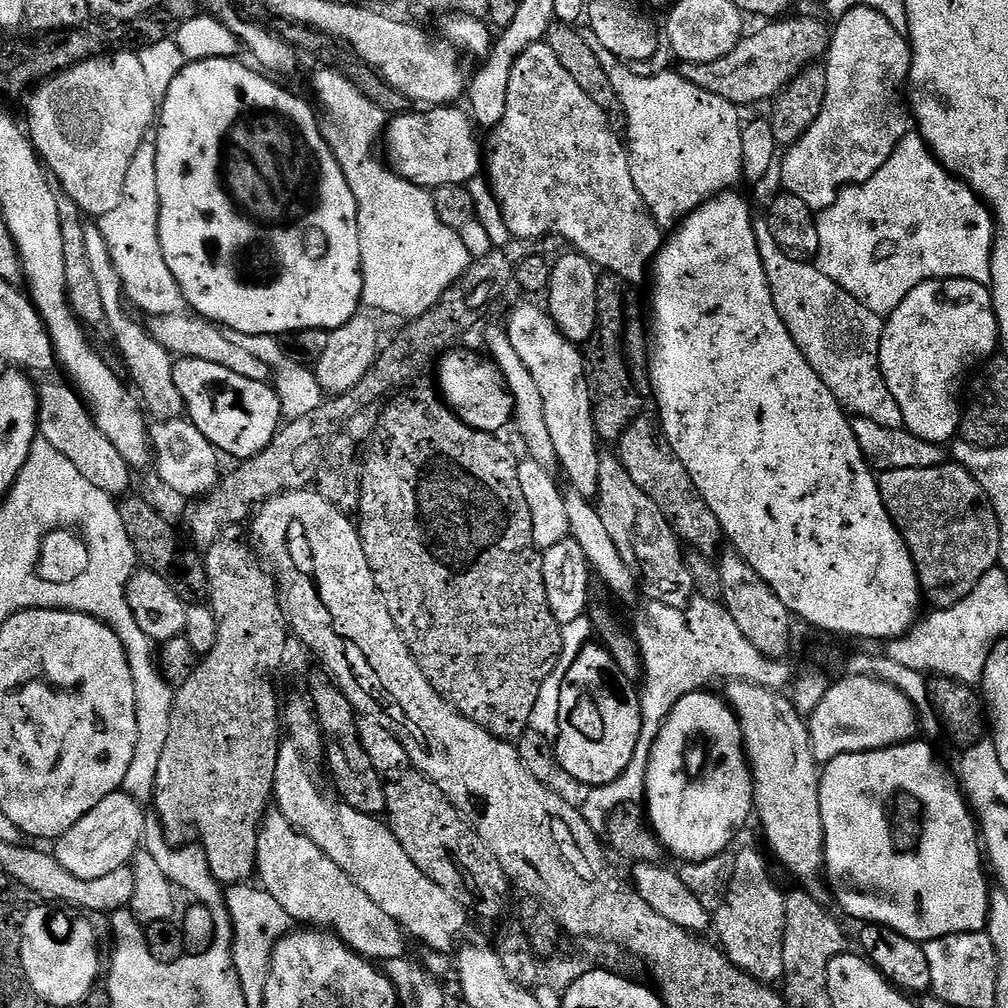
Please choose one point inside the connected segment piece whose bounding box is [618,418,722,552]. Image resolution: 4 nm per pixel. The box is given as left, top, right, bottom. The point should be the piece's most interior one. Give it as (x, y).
(650, 458)

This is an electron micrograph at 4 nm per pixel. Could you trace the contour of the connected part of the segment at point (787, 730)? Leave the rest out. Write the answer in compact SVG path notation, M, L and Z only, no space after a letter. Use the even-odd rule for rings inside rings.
M732 682L727 685L727 701L735 709L744 734L746 755L754 777L754 808L760 812L760 824L768 835L768 844L776 856L800 880L816 880L825 871L825 832L822 806L820 805L820 781L822 768L812 748L812 735L808 732L805 717L800 714L785 693L763 688L757 684Z

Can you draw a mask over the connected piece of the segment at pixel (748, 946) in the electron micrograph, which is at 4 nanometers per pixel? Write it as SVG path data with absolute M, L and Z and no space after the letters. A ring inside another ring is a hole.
M739 849L739 852L736 855L736 873L732 879L731 886L728 888L728 894L726 899L723 901L723 904L724 909L722 909L720 913L718 911L715 913L714 920L718 925L718 928L720 924L721 941L719 940L719 943L722 945L724 951L727 952L728 955L732 957L733 961L735 961L739 967L743 968L748 975L756 977L757 980L763 980L764 983L769 986L775 985L777 983L775 980L783 981L790 971L790 957L786 951L786 937L788 934L788 896L786 895L786 892L783 892L783 890L776 885L776 880L772 877L772 872L768 869L768 864L764 861L764 856L758 849Z

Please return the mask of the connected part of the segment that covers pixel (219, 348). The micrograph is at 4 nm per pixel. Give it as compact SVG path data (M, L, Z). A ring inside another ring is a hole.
M182 315L157 316L153 321L157 332L155 332L155 335L161 344L164 344L173 352L174 356L189 360L214 362L218 366L226 366L228 370L234 370L236 374L242 374L244 378L250 378L254 382L266 384L273 379L274 369L272 370L270 366L272 364L260 352L253 350L251 347L248 349L244 344L239 344L236 341L239 339L235 335L229 334L221 325L205 318L203 315Z

